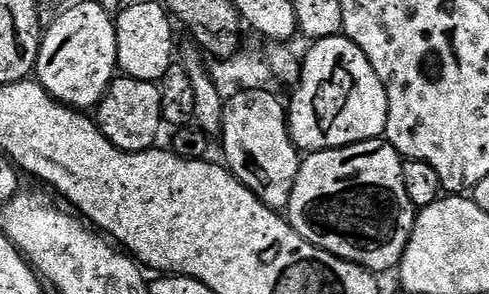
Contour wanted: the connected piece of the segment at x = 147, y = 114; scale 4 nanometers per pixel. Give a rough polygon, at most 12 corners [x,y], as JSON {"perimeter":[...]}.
{"perimeter":[[123,75],[94,109],[116,149],[157,144],[159,84]]}

